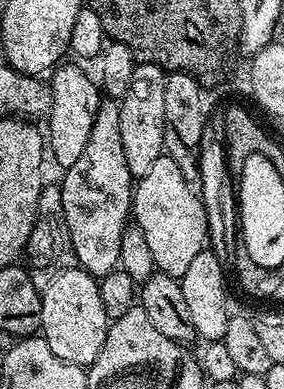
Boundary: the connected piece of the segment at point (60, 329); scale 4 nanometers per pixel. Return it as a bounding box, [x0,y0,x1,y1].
[40,267,111,367]

